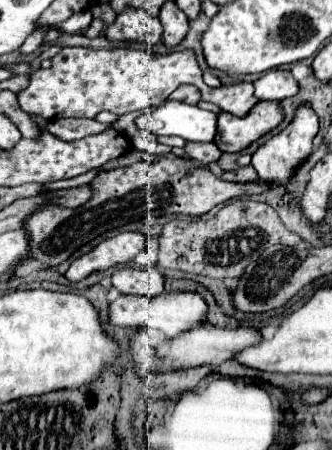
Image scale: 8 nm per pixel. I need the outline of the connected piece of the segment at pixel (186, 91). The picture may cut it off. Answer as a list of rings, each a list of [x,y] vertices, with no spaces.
[[[182,84],[170,94],[170,98],[184,100],[184,102],[190,102],[190,104],[198,104],[200,102],[200,90],[192,84]]]

